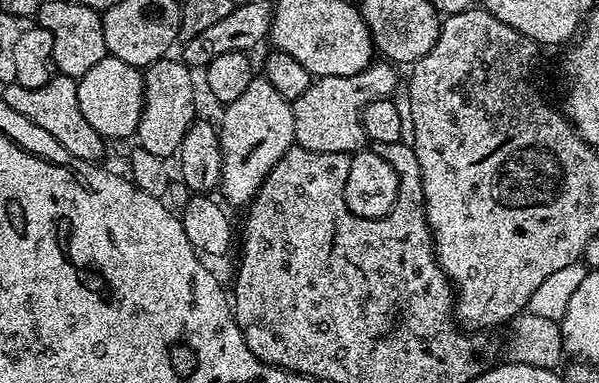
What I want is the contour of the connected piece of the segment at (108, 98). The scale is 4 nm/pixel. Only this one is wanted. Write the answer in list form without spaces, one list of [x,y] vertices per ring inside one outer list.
[[[112,55],[104,57],[77,81],[78,106],[90,126],[106,140],[131,137],[144,109],[143,73]]]

